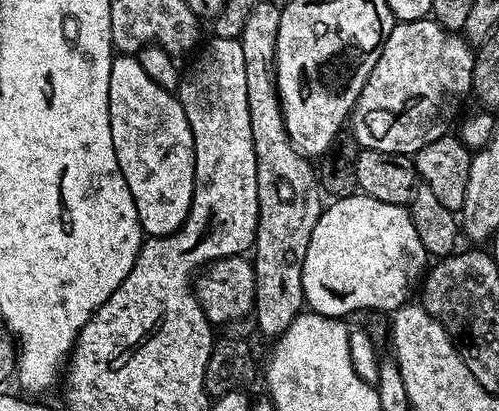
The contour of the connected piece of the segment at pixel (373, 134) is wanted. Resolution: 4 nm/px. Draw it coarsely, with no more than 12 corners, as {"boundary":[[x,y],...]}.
{"boundary":[[433,18],[395,23],[354,104],[362,148],[447,135],[475,49]]}

